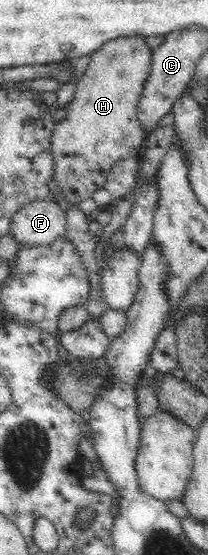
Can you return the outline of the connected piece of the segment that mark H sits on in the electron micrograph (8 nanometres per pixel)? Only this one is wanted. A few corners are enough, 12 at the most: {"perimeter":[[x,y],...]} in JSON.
{"perimeter":[[107,41],[47,153],[69,205],[93,199],[146,132],[152,50]]}

